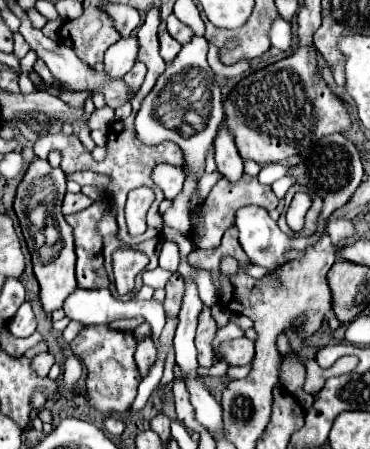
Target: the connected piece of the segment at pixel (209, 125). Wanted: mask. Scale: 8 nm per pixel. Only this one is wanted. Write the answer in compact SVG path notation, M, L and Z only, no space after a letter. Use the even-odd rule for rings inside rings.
M194 35L191 42L186 43L180 49L176 59L170 61L166 71L158 77L154 89L142 101L136 121L134 121L136 137L144 145L152 145L152 135L160 135L162 137L160 141L176 143L184 151L184 173L196 177L196 181L200 181L200 177L204 175L206 155L212 147L212 141L214 141L220 121L224 117L220 85L216 81L212 67L206 61L206 53L208 53L208 41L204 37ZM168 119L190 119L192 125L194 123L198 123L198 125L192 135L182 135L178 129L168 127Z

